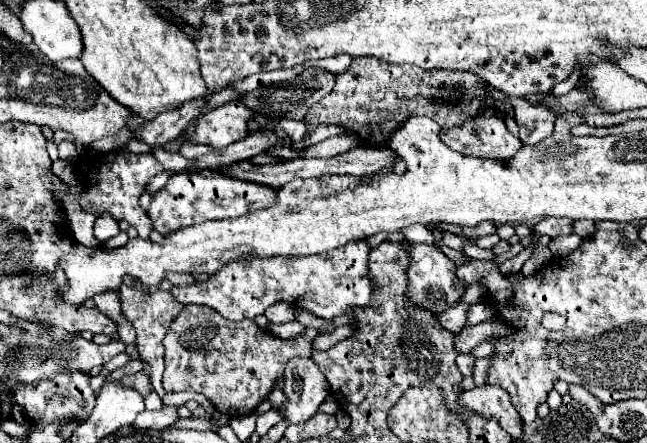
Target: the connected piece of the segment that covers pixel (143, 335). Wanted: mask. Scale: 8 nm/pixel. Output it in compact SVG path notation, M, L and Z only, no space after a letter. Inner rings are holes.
M130 285L120 287L120 305L122 305L122 315L134 325L136 337L140 343L140 355L150 363L152 367L152 385L156 393L162 397L162 371L164 371L164 345L162 339L174 321L174 317L182 311L182 305L172 299L168 291L156 291L156 293L144 293L142 289L134 289Z

